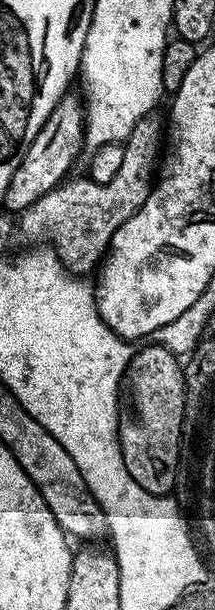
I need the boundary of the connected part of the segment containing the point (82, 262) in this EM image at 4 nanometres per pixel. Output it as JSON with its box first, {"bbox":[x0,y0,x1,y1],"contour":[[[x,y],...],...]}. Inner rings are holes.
{"bbox":[18,114,165,275],"contour":[[[146,114],[135,125],[125,143],[125,160],[109,184],[97,184],[87,176],[76,182],[64,181],[18,215],[19,230],[27,244],[50,244],[70,273],[90,275],[90,270],[94,271],[102,263],[113,232],[136,214],[151,194],[165,146],[165,122],[157,115]]]}

